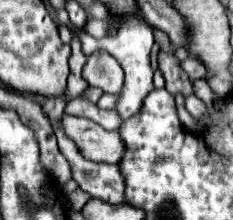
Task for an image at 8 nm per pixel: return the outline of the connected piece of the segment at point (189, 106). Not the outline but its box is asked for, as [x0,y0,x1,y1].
[186,95,206,117]

